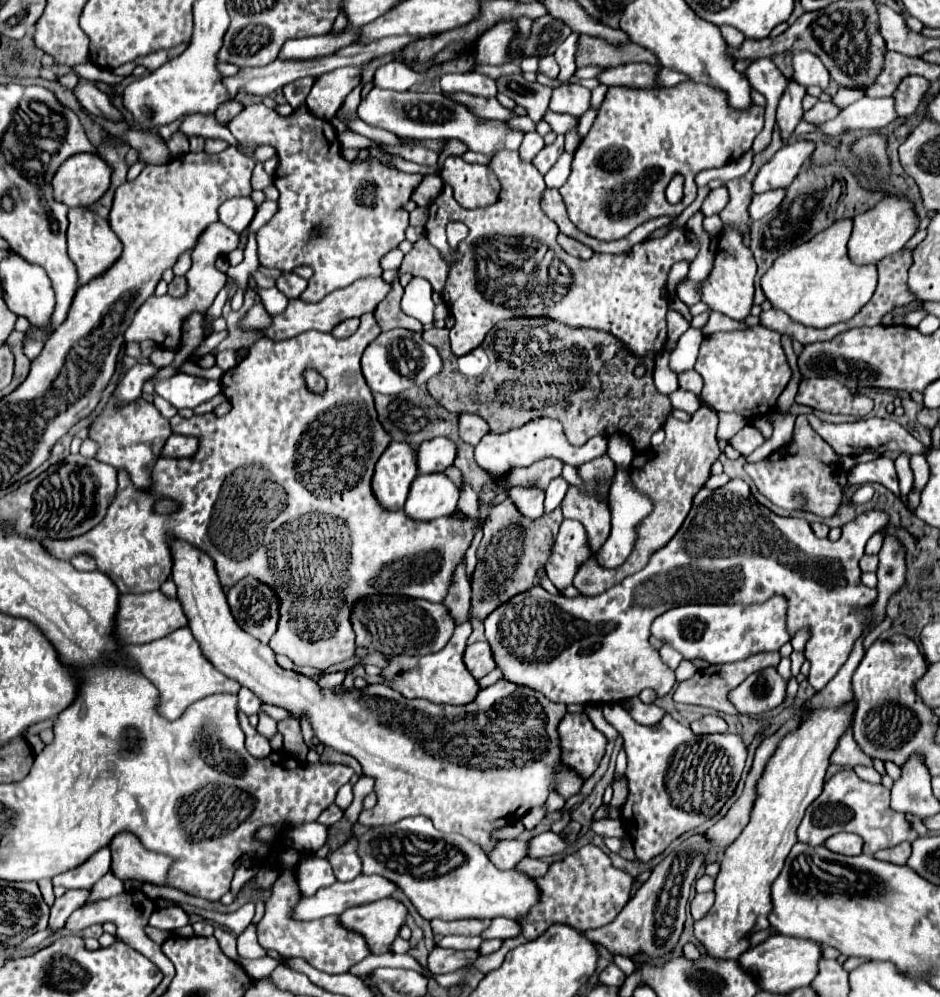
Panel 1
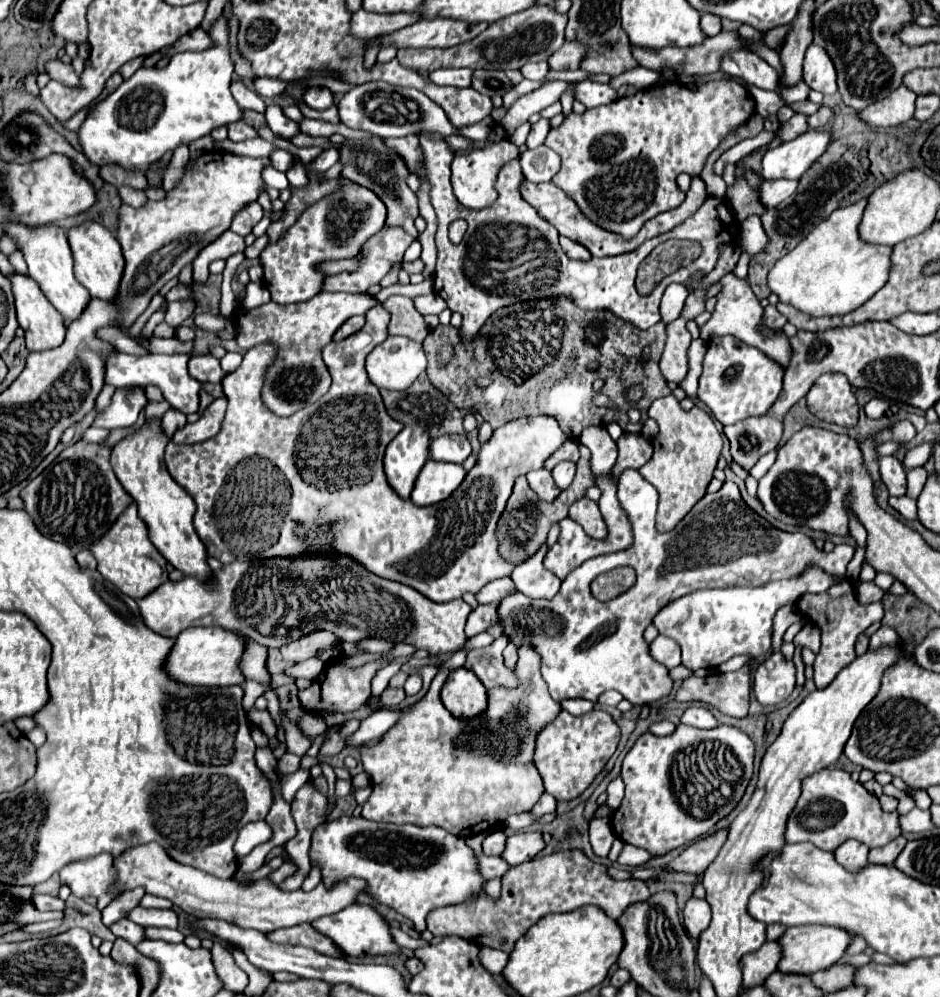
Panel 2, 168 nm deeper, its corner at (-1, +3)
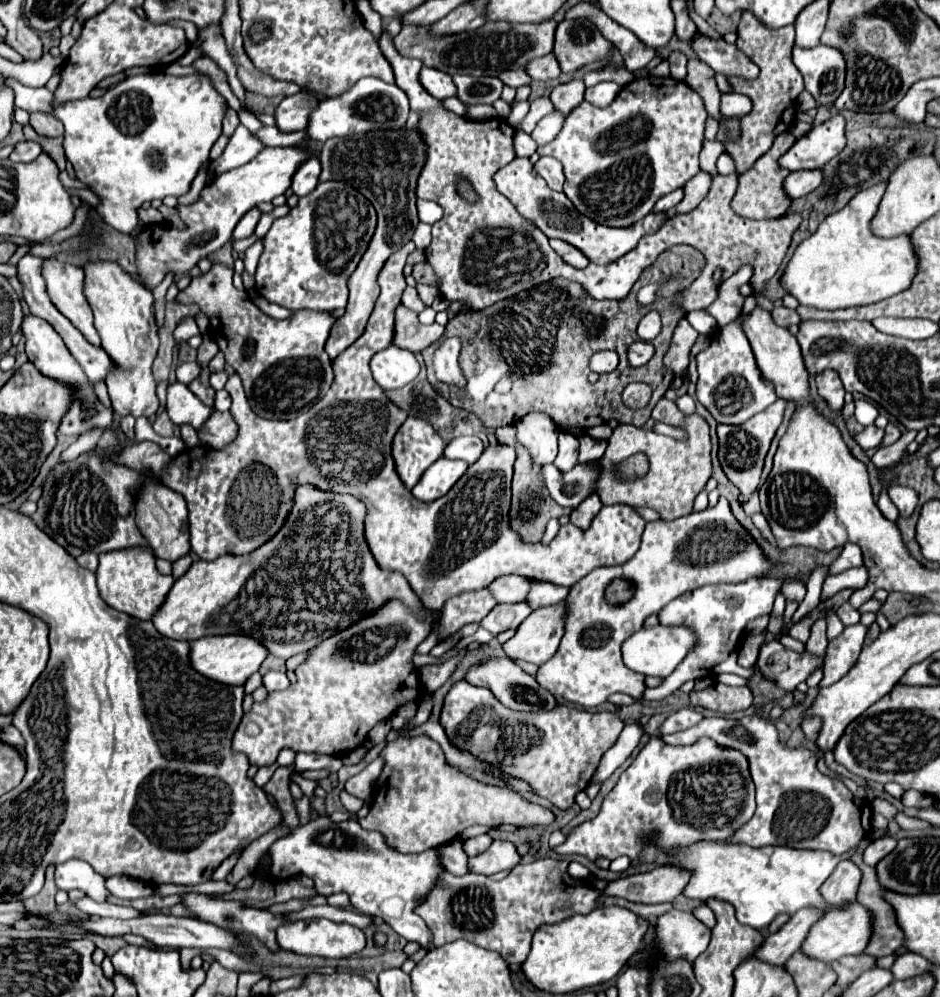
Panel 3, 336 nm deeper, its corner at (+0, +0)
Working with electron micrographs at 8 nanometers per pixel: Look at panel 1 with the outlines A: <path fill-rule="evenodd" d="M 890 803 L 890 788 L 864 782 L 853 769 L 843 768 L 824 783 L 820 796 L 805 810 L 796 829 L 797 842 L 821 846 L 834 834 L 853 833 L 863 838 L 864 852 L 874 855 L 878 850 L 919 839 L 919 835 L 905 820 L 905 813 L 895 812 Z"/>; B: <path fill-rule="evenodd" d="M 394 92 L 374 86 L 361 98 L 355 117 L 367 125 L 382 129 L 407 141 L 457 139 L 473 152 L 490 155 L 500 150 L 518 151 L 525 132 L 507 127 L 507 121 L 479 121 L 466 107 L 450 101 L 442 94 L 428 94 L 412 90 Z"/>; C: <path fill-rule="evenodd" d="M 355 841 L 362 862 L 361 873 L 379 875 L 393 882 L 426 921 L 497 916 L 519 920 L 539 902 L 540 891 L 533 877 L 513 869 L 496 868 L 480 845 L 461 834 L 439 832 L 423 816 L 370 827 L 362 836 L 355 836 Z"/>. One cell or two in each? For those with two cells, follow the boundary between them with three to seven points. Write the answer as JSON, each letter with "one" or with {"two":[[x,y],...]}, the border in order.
{"A":"one","B":"one","C":"one"}

